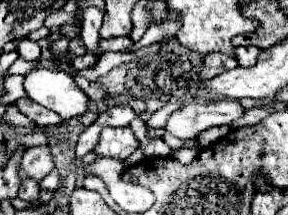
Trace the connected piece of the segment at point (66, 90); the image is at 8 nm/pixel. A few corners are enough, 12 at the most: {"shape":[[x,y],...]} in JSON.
{"shape":[[34,68],[24,88],[62,120],[88,112],[88,96],[62,70]]}

